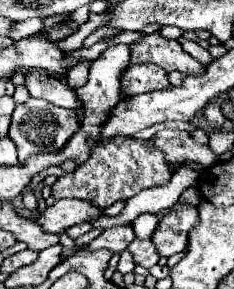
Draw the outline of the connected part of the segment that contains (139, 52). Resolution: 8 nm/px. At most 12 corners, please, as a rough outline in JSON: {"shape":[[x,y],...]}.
{"shape":[[148,34],[130,44],[132,62],[186,76],[204,72],[176,40]]}

